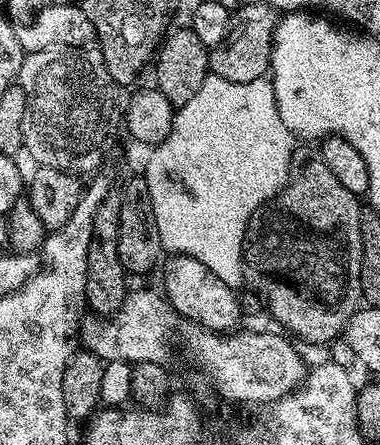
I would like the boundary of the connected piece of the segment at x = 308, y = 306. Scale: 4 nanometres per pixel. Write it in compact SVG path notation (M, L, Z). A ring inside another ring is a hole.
M308 147L293 150L284 188L248 222L244 278L247 286L260 290L269 313L289 336L328 343L343 336L344 326L362 303L361 200L330 173L319 150Z

